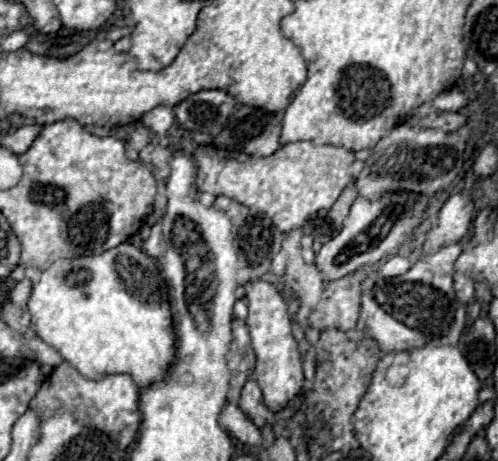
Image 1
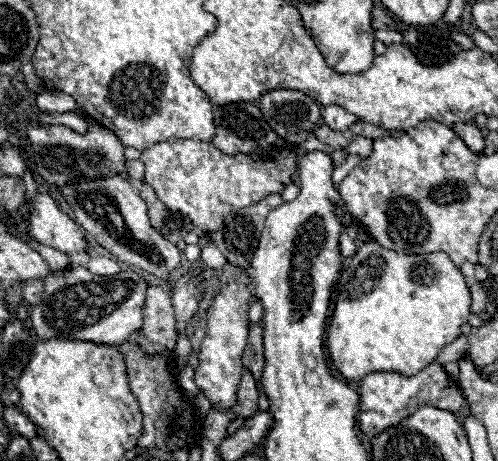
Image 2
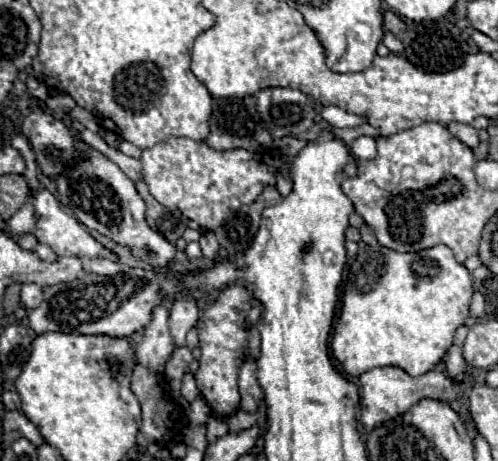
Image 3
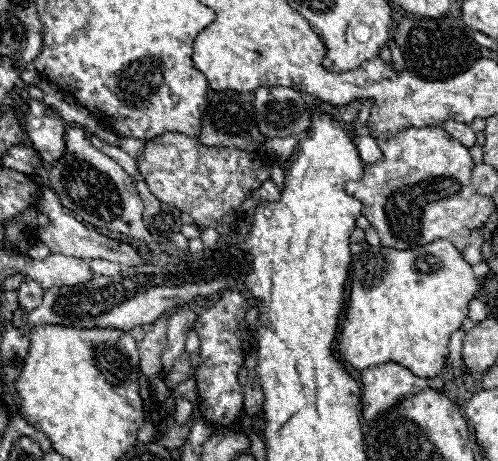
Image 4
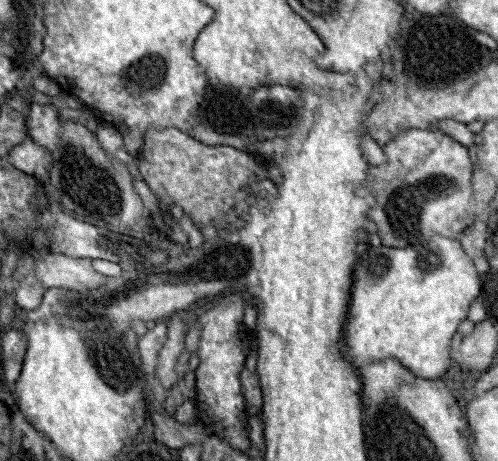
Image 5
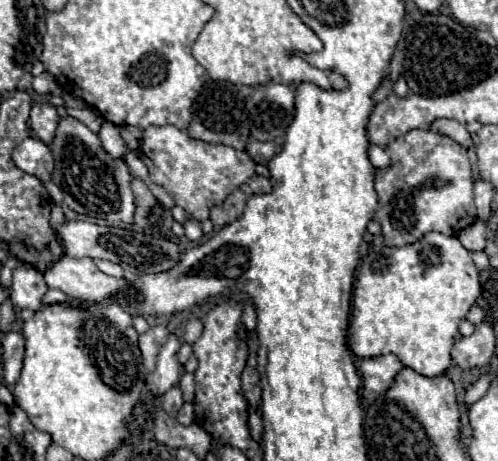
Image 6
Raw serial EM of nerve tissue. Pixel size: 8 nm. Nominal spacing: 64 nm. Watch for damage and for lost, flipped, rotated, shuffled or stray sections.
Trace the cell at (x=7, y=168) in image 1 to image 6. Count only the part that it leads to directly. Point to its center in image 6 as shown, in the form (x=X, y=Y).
(x=485, y=192)

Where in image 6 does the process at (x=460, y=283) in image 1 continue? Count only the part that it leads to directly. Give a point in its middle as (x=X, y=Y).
(x=28, y=288)

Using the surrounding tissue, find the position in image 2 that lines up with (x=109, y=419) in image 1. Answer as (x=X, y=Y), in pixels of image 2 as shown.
(x=388, y=419)

